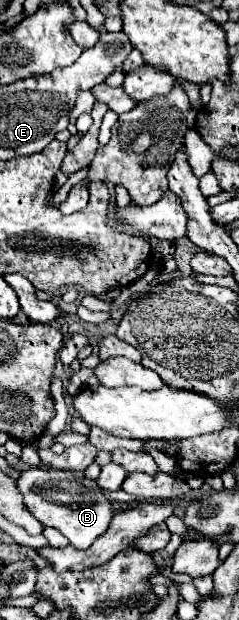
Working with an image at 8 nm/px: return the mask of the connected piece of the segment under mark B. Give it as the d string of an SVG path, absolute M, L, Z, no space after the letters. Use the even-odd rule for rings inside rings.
M31 468L21 474L21 478L17 480L17 488L25 496L27 510L43 526L57 528L77 550L87 550L101 534L105 534L115 516L113 502L107 500L105 492L97 486L97 482L87 480L83 472L43 472L41 468Z

